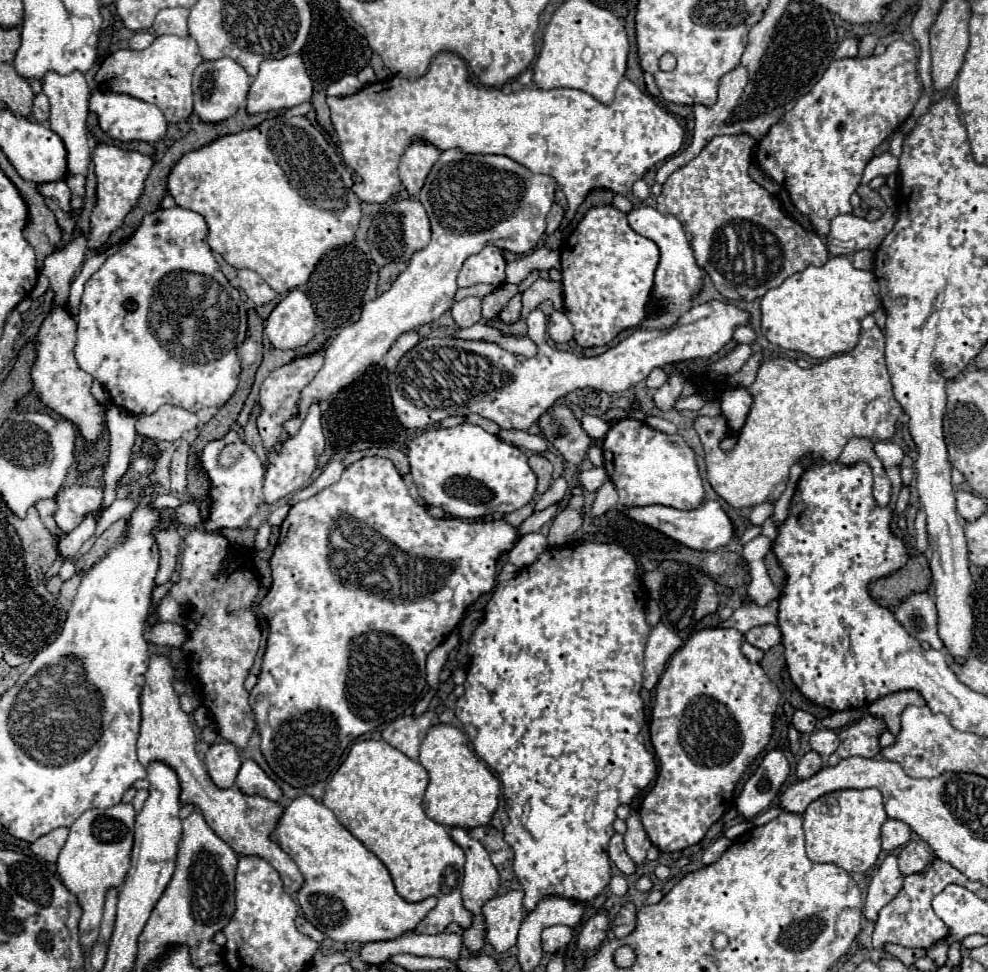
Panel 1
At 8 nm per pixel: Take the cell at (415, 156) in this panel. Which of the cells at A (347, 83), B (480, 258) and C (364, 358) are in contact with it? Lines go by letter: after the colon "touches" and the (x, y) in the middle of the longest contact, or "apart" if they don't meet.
A: apart
B: apart
C: touches (428, 174)

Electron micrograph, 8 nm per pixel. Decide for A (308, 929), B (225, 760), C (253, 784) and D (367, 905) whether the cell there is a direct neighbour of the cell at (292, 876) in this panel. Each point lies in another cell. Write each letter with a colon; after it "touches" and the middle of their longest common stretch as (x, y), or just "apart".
A: apart
B: touches (211, 778)
C: touches (256, 794)
D: touches (287, 852)

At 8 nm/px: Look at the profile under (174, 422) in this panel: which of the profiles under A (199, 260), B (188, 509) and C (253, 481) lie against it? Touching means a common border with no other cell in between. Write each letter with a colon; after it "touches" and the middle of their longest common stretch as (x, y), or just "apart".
A: touches (168, 404)
B: apart
C: apart

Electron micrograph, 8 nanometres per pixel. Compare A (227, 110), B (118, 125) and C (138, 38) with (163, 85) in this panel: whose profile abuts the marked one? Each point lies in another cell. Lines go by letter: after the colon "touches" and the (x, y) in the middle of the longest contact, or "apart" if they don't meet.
A: touches (192, 88)
B: touches (139, 100)
C: touches (142, 48)

